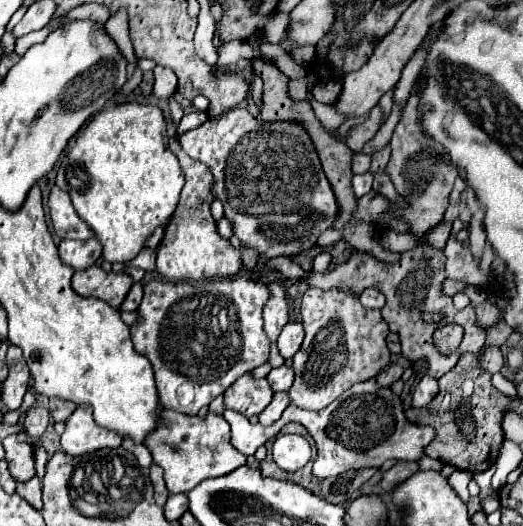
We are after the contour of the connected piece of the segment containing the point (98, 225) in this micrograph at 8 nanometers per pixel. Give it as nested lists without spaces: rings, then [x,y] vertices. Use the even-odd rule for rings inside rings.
[[[122,103],[96,113],[84,131],[76,137],[68,153],[62,155],[56,185],[70,195],[78,217],[88,223],[94,239],[102,243],[104,261],[126,263],[134,259],[144,249],[144,243],[154,233],[154,229],[170,221],[184,185],[184,173],[178,165],[178,159],[168,149],[166,121],[162,111],[156,105]]]

